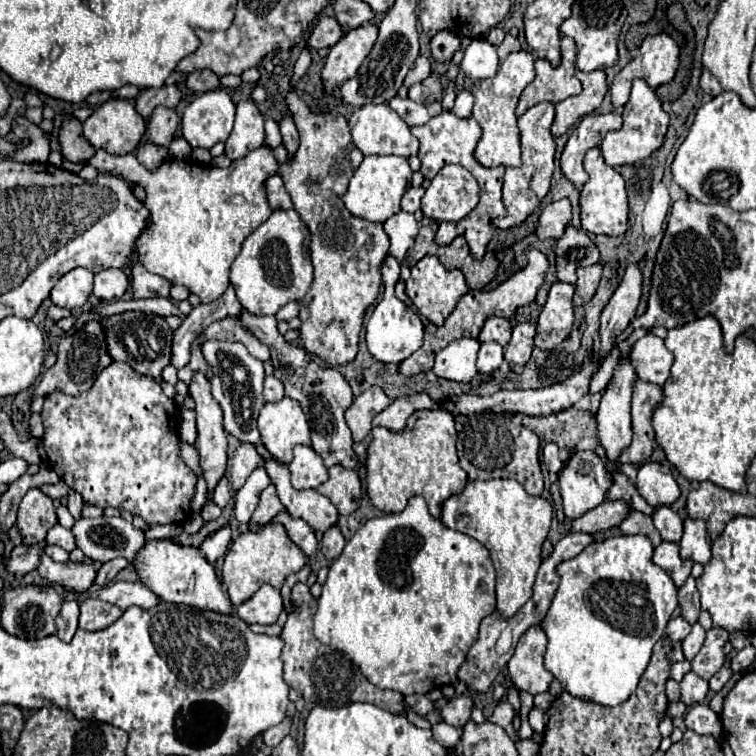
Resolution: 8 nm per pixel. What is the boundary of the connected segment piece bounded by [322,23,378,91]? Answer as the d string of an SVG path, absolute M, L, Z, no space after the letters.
M372 23L360 25L352 31L348 31L332 49L322 69L322 79L328 91L336 89L336 85L344 83L346 79L354 77L370 49L374 47L374 41L378 37L378 27Z

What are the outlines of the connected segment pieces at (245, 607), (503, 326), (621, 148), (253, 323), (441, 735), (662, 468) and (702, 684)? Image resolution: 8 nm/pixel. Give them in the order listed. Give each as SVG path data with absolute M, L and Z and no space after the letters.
M262 585L250 601L244 601L236 607L236 613L246 623L258 623L258 625L272 625L278 621L280 611L284 609L280 591L272 585Z
M490 317L490 321L486 321L486 325L482 327L482 333L480 333L478 341L496 341L504 347L510 341L510 333L512 333L512 327L510 327L508 319Z
M634 79L632 81L632 93L630 93L630 101L624 105L624 113L622 113L622 127L618 131L610 131L602 143L600 143L600 151L604 155L606 165L618 167L618 165L628 165L628 163L636 163L644 157L648 157L650 153L654 153L664 139L664 133L668 129L668 113L664 113L654 89L650 89L646 85L646 81L642 79Z
M242 313L240 315L242 325L246 325L246 329L250 329L262 343L266 343L272 351L272 367L274 367L274 377L278 381L282 381L284 385L284 393L290 399L296 399L306 415L306 421L310 425L312 431L312 449L322 457L324 465L342 465L342 467L358 467L358 459L354 457L352 451L352 437L350 437L350 429L344 423L344 411L350 407L352 403L352 389L348 385L348 381L340 375L340 371L336 371L334 367L322 367L318 365L302 347L298 345L290 345L286 343L284 335L278 333L276 329L276 317L268 315L268 317L258 317L258 315L250 315L250 313Z
M444 721L434 725L434 738L446 748L456 746L462 733L463 729L461 727L459 727L458 733L457 727L452 727L446 724Z
M650 461L638 469L638 493L652 507L662 507L678 501L680 485L676 483L670 467Z
M690 671L684 675L680 689L682 689L682 703L692 707L692 705L704 701L704 697L708 693L708 681L698 677L694 671Z

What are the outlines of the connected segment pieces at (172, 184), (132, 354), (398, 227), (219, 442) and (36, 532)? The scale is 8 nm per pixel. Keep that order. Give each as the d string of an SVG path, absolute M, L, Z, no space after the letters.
M266 145L254 149L252 153L242 157L242 161L234 161L228 169L202 165L196 161L168 159L156 171L148 171L144 165L138 163L138 159L132 153L110 155L102 149L96 151L96 155L90 159L90 165L94 165L100 173L118 175L128 183L144 187L146 209L150 211L150 225L136 239L138 261L150 273L166 277L172 285L184 285L190 293L200 297L200 303L212 303L228 289L228 269L240 253L242 241L272 213L266 201L264 181L276 173L278 161L274 159L274 151Z
M126 311L120 315L112 315L102 319L106 325L106 341L110 349L110 357L114 361L124 361L142 375L150 375L154 379L162 377L166 365L172 359L172 329L166 325L166 319L160 315L150 315L142 311Z
M400 211L394 217L390 217L384 223L384 231L390 237L390 255L394 255L398 261L402 261L402 257L406 255L406 251L410 249L410 245L414 243L414 237L418 233L418 225L412 213Z
M196 373L194 381L190 383L190 395L196 403L196 427L198 427L198 437L196 437L196 451L200 455L200 467L202 467L202 477L206 479L208 485L208 497L212 499L214 489L218 485L218 481L222 479L224 471L226 471L226 449L228 449L228 441L226 441L226 433L222 429L222 409L218 409L218 403L212 399L210 395L210 381L202 375Z
M30 489L20 501L16 527L24 545L32 545L46 539L46 533L56 525L56 509L52 499L46 497L40 489Z

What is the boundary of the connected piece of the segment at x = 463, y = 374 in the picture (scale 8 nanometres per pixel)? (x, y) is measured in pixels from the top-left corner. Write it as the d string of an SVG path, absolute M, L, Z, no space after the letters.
M458 339L458 355L436 355L434 373L440 379L470 383L476 375L476 355L480 343L476 339Z

